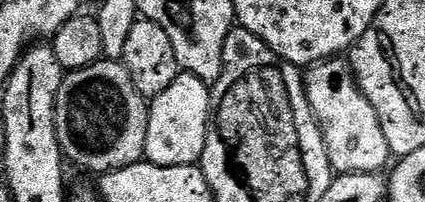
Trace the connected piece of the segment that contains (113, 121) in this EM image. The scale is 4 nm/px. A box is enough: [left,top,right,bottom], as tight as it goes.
[55,58,149,174]

